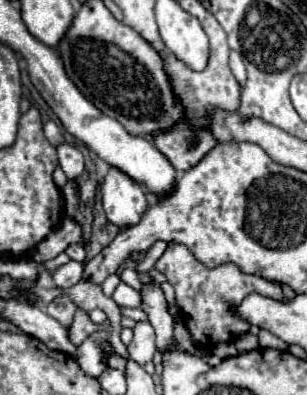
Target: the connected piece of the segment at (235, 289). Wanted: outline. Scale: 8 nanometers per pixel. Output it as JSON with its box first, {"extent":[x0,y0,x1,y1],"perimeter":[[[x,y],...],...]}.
{"extent":[154,243,284,349],"perimeter":[[[168,243],[168,248],[154,267],[168,277],[168,283],[176,291],[176,303],[186,315],[188,331],[206,349],[214,349],[222,341],[236,341],[238,337],[248,333],[248,323],[242,319],[234,319],[234,315],[228,311],[230,303],[234,303],[236,299],[244,299],[250,291],[262,291],[262,295],[274,295],[274,299],[284,293],[280,285],[272,285],[258,275],[242,273],[234,263],[206,267],[182,243]]]}

